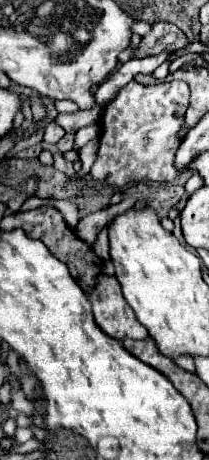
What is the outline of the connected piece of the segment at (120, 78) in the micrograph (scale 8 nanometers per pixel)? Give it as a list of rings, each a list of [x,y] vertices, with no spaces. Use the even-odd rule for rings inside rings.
[[[163,53],[159,57],[131,59],[131,61],[123,63],[115,73],[111,73],[111,77],[107,77],[107,81],[103,81],[103,85],[99,85],[99,89],[95,93],[95,101],[99,105],[107,105],[129,81],[135,79],[135,75],[139,75],[139,73],[149,73],[151,75],[167,57],[169,57],[169,53]]]

